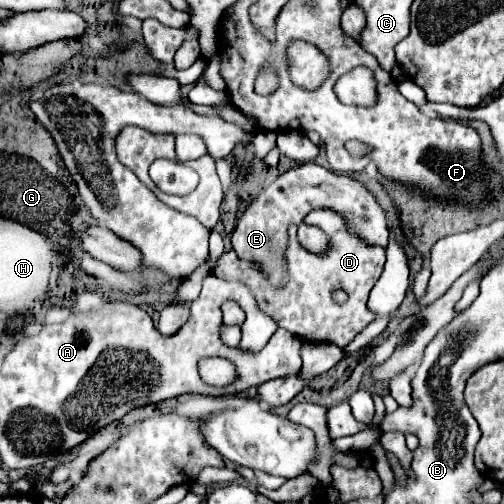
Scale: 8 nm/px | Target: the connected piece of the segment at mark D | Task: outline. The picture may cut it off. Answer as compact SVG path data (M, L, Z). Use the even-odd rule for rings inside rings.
M318 208L312 210L304 224L312 224L322 228L332 242L332 250L326 256L316 256L304 250L296 240L296 224L288 226L288 244L284 250L284 262L288 280L282 288L274 288L264 270L252 260L240 260L234 250L228 250L216 258L212 264L212 274L220 278L238 278L242 280L254 294L258 308L268 314L280 328L292 332L294 336L306 338L304 342L330 342L336 346L346 346L354 340L358 332L362 332L370 322L378 316L368 308L368 294L380 272L384 268L384 248L364 244L364 240L348 230L346 220L332 210ZM334 292L346 292L346 302L336 302Z

